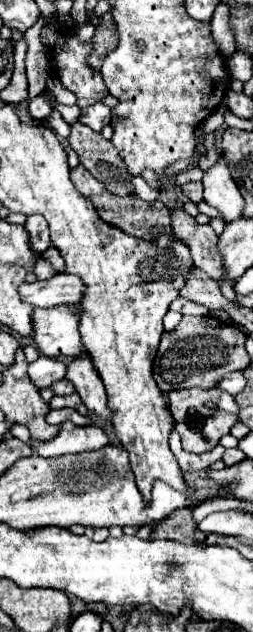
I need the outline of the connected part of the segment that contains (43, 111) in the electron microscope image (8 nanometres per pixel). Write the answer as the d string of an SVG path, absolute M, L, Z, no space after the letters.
M47 91L29 99L29 113L33 115L33 119L47 119L51 115L51 111L53 111L53 107L51 107L51 97Z

